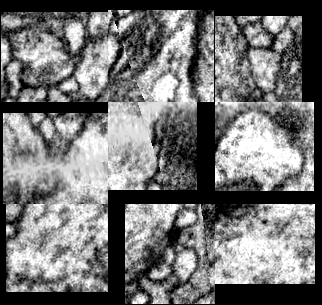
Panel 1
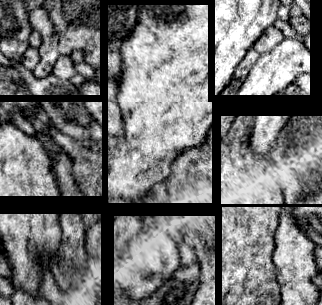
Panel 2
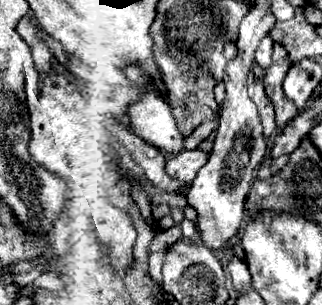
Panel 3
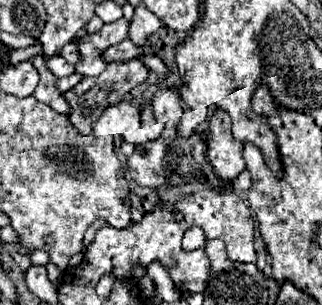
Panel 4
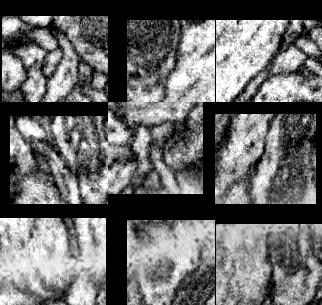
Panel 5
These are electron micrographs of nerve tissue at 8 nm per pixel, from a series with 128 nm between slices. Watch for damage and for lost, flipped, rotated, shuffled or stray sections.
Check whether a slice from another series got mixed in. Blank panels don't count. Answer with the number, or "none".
4

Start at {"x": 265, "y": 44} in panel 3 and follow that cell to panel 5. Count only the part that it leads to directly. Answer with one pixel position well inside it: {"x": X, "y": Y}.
{"x": 53, "y": 59}

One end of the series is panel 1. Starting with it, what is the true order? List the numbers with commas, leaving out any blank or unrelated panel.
1, 2, 5, 3

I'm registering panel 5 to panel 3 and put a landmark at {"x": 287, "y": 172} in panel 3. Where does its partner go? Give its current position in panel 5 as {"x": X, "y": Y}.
{"x": 37, "y": 171}

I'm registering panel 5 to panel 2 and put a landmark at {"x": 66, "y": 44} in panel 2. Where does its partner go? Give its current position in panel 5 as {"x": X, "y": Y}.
{"x": 83, "y": 62}

